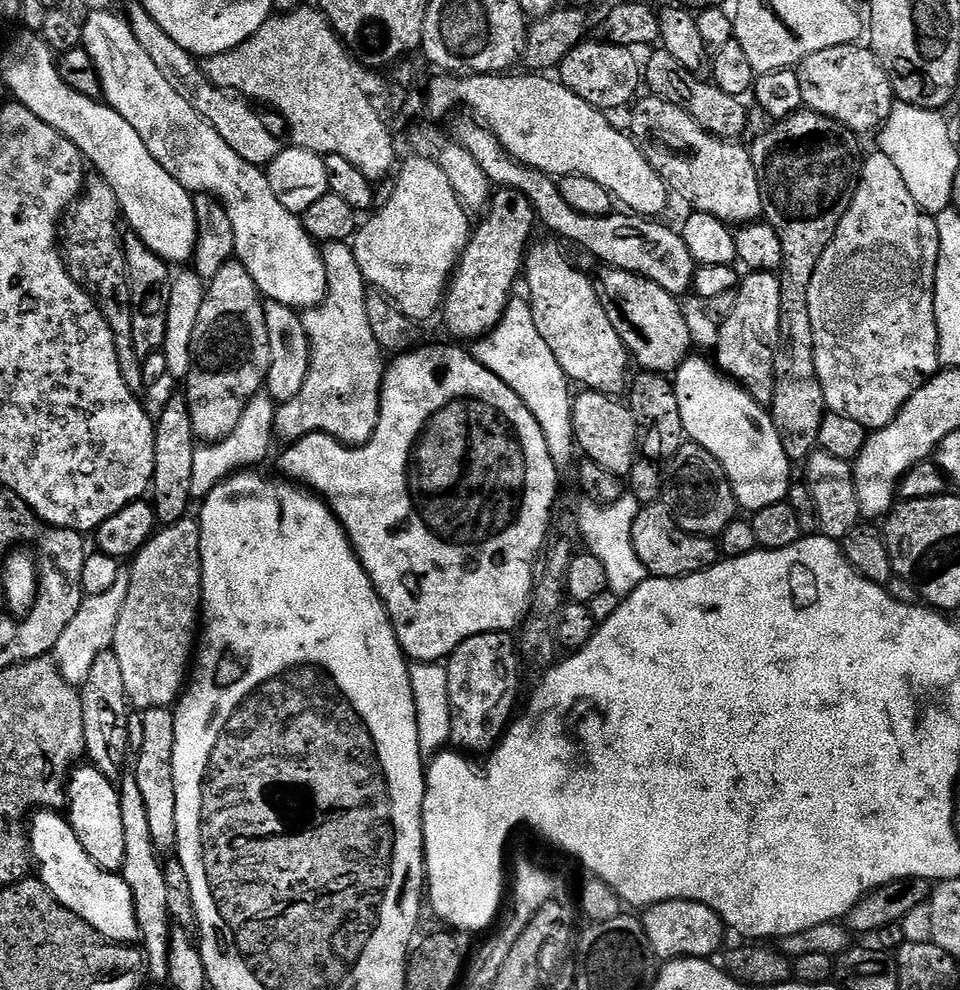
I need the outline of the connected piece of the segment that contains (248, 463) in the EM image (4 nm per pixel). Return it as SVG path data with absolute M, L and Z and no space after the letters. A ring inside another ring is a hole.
M267 394L256 396L246 406L242 418L238 418L238 426L226 434L217 444L201 443L194 454L194 466L192 468L191 485L193 501L203 501L214 490L214 486L221 484L229 476L235 476L241 470L251 469L253 466L260 466L268 456L272 448L274 433L276 430L277 403Z

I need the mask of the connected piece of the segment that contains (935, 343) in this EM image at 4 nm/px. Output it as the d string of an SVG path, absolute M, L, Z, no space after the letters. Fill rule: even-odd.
M879 150L863 161L860 169L860 185L818 266L814 270L814 278L810 282L810 326L814 326L814 366L818 370L818 378L822 382L824 406L828 412L837 412L846 418L854 418L863 428L875 430L886 427L902 410L902 406L918 391L927 380L941 371L940 339L938 338L938 322L934 314L934 294L936 293L936 267L940 253L940 235L935 219L918 206L910 196L910 190L902 180L902 174L890 158Z

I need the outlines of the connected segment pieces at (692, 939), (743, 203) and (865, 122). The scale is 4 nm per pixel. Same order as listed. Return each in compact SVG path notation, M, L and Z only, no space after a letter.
M667 900L653 904L643 913L642 923L650 938L650 946L660 962L712 958L724 944L726 925L723 918L710 910L710 906L693 900Z
M651 94L645 95L646 98L637 99L632 112L632 129L630 129L630 135L633 140L636 141L636 145L640 147L640 152L650 162L650 166L654 166L654 170L663 178L664 183L668 185L669 189L673 193L676 192L685 200L689 205L689 209L701 212L702 214L710 214L714 218L723 220L725 224L729 226L739 226L742 224L750 224L759 221L764 214L764 195L760 189L760 183L758 182L758 174L754 170L754 162L752 161L751 151L747 147L744 148L735 139L723 140L720 136L710 134L702 126L698 126L696 119L686 111L681 105L672 104L669 100L663 100L661 96L653 96Z
M857 42L818 50L806 56L796 68L798 83L802 85L804 108L837 120L857 134L875 133L882 129L894 105L892 83L886 70L871 47L864 45L863 48L862 45Z

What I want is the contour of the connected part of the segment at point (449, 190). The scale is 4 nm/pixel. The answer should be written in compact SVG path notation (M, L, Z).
M427 158L412 160L404 169L399 169L400 176L395 177L396 185L391 201L384 208L379 209L374 215L369 215L368 221L357 227L350 247L356 255L358 266L362 270L365 281L377 293L383 293L388 300L398 307L406 317L422 324L435 313L439 313L444 303L444 294L448 290L452 274L456 270L464 248L468 244L470 224L468 228L469 209L460 203L454 186L450 186L450 178Z

